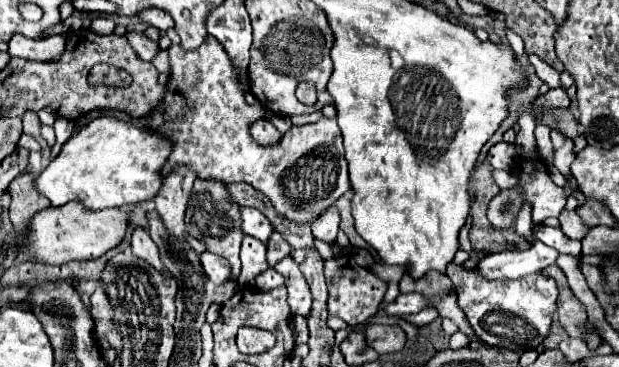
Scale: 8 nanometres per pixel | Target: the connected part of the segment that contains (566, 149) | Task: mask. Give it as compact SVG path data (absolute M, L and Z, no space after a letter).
M565 140L565 144L559 148L559 150L555 150L555 162L553 162L553 166L561 174L565 174L574 186L576 191L580 191L579 186L575 178L571 172L569 172L569 166L571 166L571 162L575 160L575 152L573 152L573 140Z

